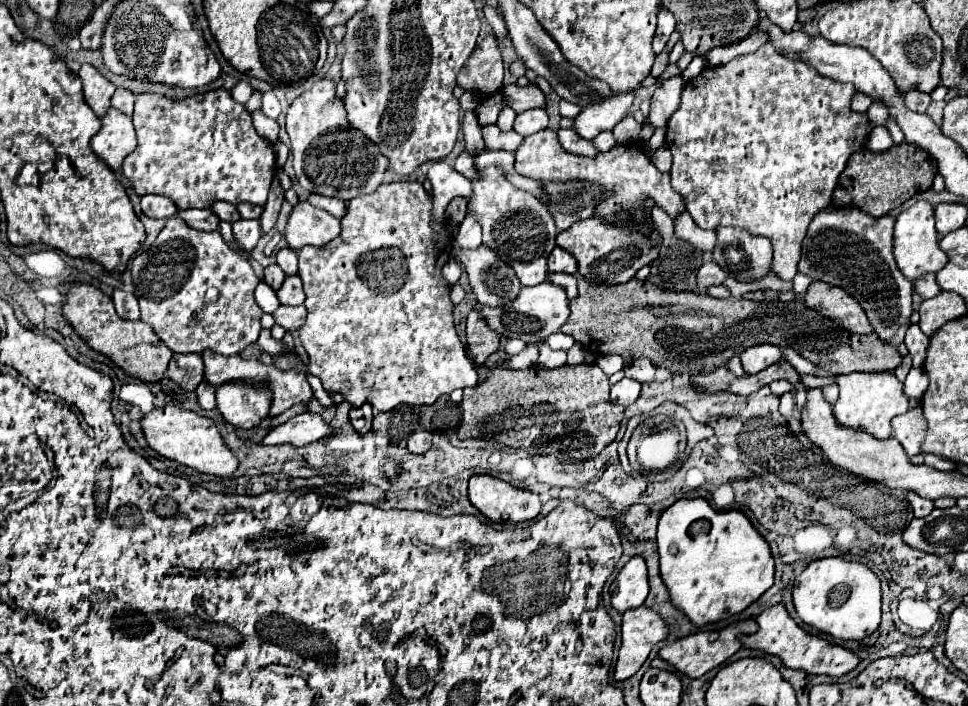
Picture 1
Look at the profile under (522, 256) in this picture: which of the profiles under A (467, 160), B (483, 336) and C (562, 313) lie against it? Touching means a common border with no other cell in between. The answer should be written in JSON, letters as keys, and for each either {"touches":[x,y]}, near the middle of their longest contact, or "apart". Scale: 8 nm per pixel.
{"A":{"touches":[478,169]},"B":"apart","C":{"touches":[535,285]}}

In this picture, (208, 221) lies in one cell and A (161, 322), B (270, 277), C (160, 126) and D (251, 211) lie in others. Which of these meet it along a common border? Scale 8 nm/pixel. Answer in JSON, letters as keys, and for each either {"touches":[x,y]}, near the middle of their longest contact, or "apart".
{"A":{"touches":[194,227]},"B":"apart","C":{"touches":[194,208]},"D":"apart"}

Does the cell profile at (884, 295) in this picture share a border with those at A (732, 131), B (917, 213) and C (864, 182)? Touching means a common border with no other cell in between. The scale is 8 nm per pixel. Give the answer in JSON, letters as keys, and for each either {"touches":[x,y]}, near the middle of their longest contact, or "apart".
{"A":{"touches":[808,225]},"B":{"touches":[894,255]},"C":{"touches":[859,208]}}

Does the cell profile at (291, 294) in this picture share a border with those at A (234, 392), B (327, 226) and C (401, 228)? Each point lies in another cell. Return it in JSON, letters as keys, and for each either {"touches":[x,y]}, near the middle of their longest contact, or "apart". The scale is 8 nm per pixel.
{"A":"apart","B":"apart","C":{"touches":[302,287]}}

